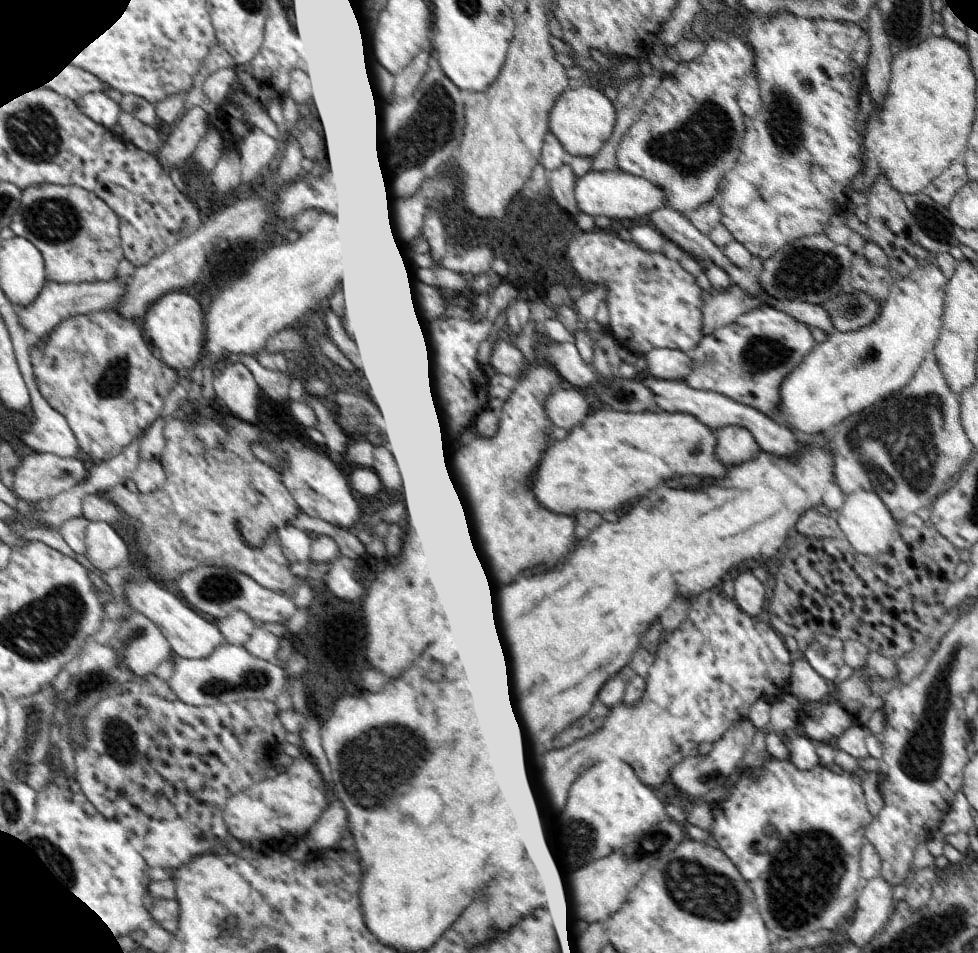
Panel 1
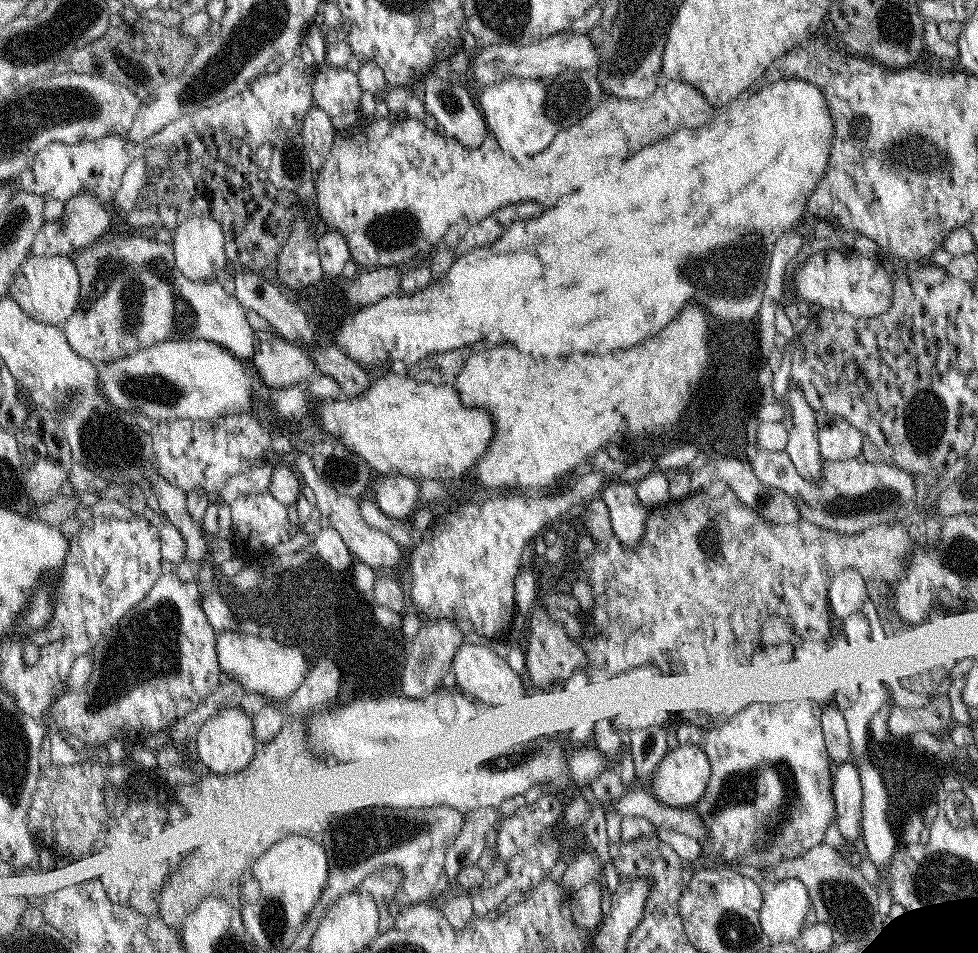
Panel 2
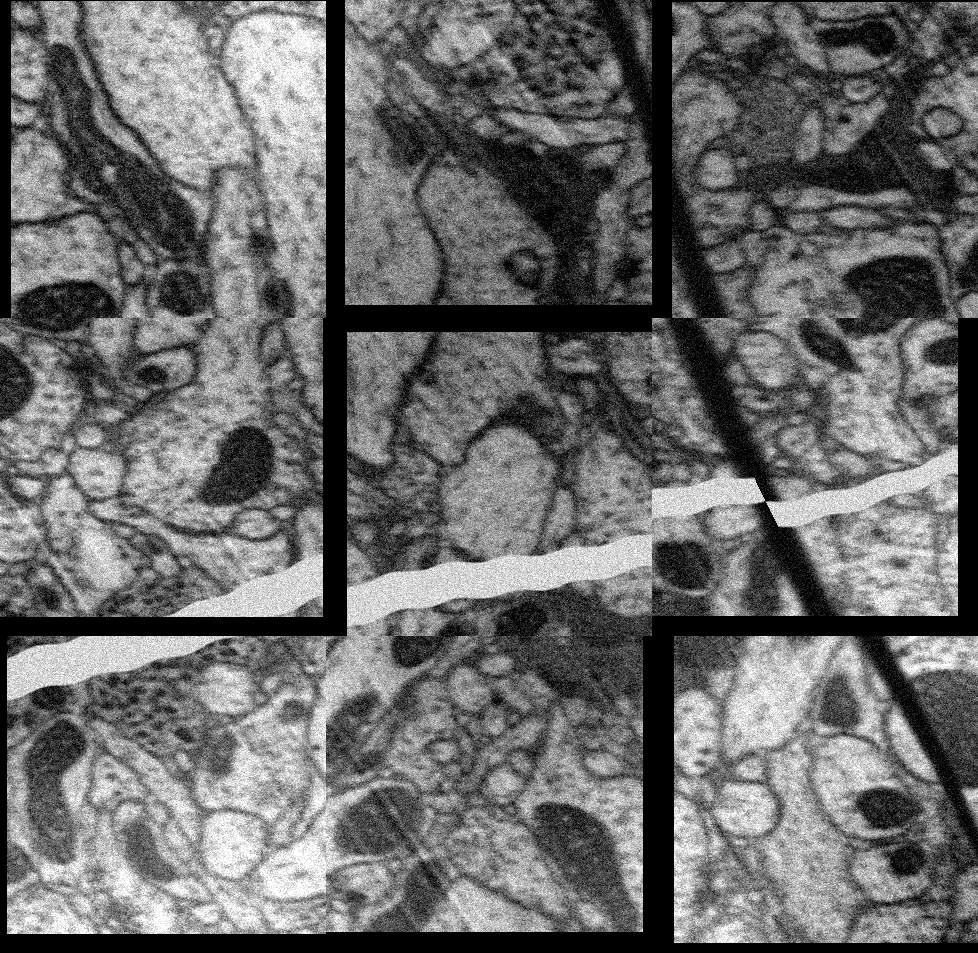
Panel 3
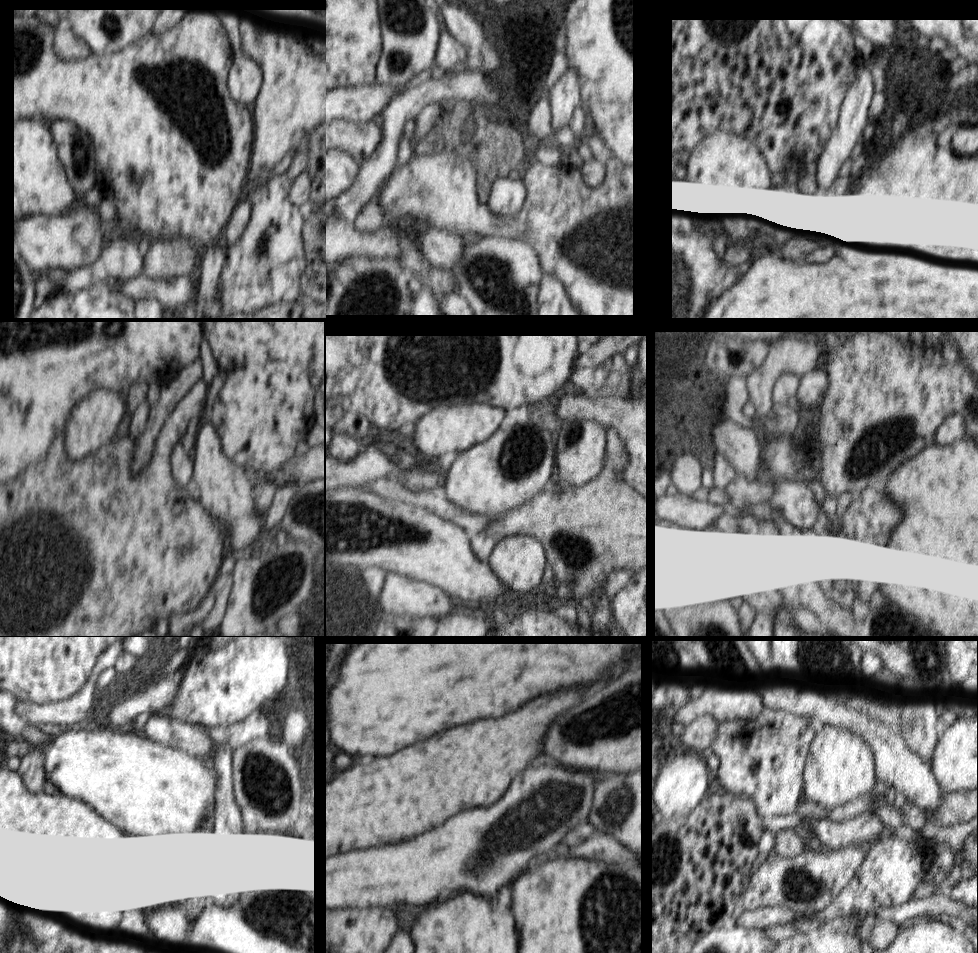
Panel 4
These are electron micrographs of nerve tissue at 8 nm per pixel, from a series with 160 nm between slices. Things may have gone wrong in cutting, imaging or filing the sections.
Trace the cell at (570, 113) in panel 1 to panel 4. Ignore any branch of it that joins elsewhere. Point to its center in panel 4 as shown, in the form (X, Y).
(519, 559)

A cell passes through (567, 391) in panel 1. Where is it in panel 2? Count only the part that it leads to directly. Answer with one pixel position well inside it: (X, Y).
(398, 495)

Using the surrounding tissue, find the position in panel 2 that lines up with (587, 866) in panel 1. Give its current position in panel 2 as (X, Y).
(569, 65)

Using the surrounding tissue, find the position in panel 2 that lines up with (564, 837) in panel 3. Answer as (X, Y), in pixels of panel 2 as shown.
(146, 633)

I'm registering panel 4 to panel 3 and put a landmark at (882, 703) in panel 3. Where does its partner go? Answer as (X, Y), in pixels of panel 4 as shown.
(422, 459)

